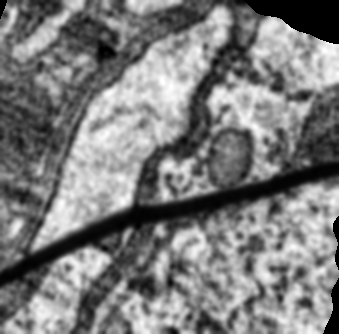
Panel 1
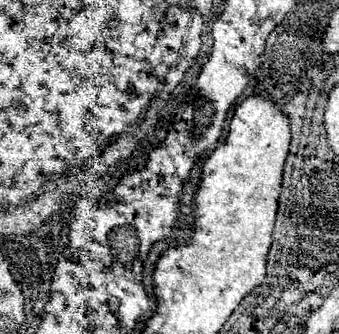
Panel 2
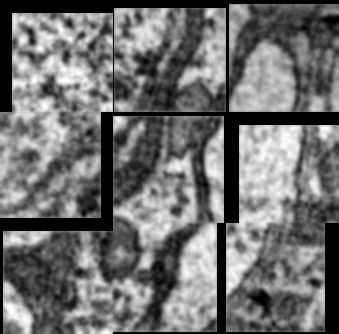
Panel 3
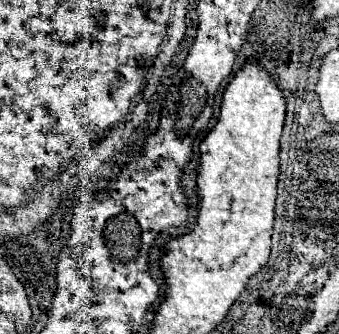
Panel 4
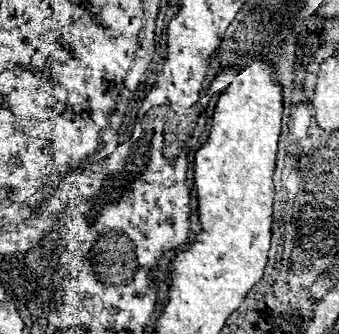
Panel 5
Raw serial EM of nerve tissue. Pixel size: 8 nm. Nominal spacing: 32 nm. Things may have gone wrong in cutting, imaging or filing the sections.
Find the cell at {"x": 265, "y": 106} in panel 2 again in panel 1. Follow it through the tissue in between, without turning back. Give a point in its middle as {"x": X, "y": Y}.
{"x": 94, "y": 202}

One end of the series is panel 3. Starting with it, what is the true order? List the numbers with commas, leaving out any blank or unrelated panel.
3, 5, 1, 4, 2

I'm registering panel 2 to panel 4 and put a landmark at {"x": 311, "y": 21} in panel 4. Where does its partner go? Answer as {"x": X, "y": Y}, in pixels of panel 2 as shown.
{"x": 327, "y": 48}

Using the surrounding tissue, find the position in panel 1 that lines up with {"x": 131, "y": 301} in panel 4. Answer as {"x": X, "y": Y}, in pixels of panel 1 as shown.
{"x": 237, "y": 92}

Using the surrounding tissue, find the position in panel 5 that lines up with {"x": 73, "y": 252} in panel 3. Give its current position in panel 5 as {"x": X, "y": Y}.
{"x": 61, "y": 258}

